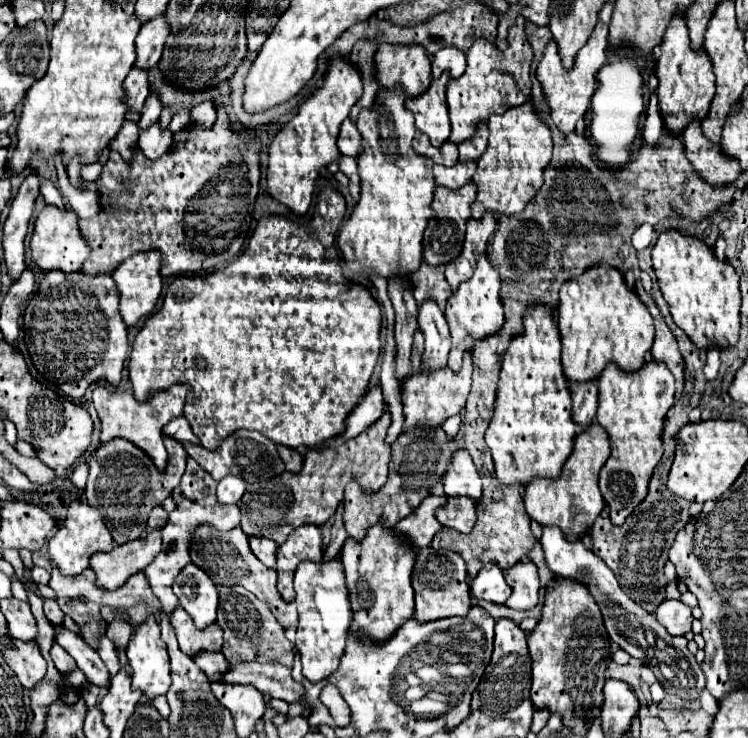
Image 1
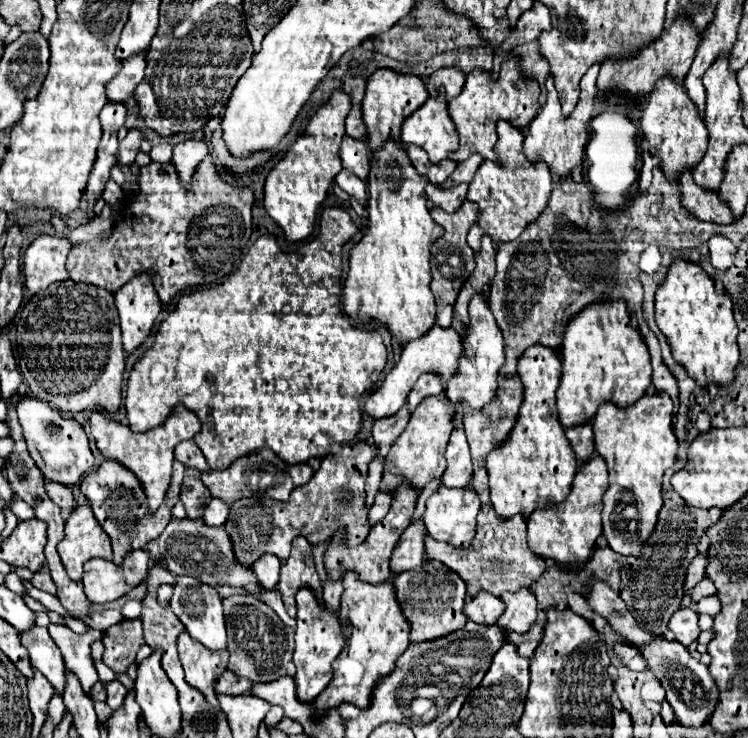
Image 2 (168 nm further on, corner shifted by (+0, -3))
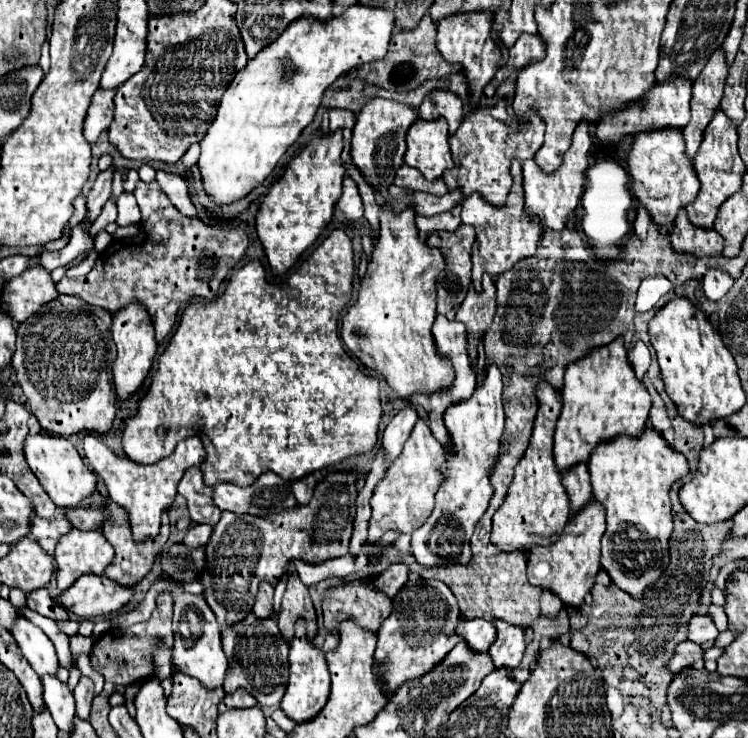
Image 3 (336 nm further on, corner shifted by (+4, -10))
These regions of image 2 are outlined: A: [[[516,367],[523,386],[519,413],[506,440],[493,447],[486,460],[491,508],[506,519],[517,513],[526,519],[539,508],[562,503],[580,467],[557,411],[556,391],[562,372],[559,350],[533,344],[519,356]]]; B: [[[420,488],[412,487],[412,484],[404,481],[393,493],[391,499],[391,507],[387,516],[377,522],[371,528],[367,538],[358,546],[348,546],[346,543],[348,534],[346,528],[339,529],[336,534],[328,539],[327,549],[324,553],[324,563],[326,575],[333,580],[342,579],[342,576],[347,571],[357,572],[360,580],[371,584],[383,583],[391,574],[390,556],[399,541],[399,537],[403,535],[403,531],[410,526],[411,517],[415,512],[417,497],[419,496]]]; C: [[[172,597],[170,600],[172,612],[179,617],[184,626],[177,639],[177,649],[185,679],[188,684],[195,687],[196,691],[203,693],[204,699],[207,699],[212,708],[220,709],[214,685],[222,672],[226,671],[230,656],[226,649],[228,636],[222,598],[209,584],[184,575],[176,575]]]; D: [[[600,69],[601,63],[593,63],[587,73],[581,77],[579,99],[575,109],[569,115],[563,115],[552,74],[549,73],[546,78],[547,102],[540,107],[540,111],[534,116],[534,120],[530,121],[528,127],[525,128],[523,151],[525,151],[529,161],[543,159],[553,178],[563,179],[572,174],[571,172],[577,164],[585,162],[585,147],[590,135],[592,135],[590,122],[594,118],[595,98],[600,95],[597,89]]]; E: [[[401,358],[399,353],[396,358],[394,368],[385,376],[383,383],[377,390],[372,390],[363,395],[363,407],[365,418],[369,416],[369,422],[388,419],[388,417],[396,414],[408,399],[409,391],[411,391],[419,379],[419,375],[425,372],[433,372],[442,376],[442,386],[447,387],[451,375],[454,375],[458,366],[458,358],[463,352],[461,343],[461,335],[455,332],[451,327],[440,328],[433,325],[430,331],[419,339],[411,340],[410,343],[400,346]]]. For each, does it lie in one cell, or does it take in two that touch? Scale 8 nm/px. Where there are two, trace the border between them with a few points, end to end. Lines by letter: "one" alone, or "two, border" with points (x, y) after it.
A: one
B: one
C: two, border (184, 629), (198, 642), (212, 650), (225, 649)
D: one
E: one

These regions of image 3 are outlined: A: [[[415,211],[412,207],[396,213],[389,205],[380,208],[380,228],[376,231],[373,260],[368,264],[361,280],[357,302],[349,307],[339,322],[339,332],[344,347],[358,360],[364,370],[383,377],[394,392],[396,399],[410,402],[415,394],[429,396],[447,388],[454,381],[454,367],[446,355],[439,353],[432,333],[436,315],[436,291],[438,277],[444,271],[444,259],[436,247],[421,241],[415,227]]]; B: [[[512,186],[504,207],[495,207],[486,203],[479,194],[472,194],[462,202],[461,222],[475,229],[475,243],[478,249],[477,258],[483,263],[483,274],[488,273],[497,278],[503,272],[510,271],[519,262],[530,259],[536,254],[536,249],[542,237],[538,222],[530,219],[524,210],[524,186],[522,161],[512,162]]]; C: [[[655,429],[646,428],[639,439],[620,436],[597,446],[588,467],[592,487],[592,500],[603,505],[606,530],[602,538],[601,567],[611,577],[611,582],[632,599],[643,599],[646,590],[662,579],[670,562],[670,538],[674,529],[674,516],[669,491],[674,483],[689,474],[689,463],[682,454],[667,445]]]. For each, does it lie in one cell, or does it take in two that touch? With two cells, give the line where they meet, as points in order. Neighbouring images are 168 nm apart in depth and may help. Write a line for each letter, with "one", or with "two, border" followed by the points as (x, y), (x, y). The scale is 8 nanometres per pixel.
A: one
B: one
C: one

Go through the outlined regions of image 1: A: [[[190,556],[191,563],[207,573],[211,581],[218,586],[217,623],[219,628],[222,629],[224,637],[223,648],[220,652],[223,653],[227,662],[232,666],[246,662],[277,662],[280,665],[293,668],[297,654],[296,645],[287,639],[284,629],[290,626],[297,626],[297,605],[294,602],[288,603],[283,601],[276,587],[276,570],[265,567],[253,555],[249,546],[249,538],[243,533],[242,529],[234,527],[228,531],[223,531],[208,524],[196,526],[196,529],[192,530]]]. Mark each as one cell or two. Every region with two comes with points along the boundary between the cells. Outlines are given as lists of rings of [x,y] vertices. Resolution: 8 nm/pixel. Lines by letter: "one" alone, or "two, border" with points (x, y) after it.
A: two, border (218, 586), (240, 585), (245, 587), (268, 606), (274, 618), (284, 628)

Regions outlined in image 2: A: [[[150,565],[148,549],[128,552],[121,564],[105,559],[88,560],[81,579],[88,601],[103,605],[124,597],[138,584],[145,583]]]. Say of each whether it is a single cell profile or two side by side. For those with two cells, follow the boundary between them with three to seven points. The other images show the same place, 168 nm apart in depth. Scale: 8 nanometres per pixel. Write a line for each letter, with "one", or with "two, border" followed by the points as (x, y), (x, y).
A: one

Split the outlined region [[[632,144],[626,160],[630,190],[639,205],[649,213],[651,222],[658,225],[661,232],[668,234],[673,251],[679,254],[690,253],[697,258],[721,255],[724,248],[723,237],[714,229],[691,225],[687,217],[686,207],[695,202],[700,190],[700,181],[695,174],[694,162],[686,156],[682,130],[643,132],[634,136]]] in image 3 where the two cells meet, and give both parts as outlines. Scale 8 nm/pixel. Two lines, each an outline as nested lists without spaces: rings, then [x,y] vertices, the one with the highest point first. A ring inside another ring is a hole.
[[[682,130],[643,132],[634,136],[632,144],[626,160],[630,190],[639,201],[639,205],[649,213],[651,222],[658,225],[661,232],[670,234],[678,212],[694,203],[700,190],[694,162],[686,156]]]
[[[686,209],[678,212],[668,237],[673,251],[679,254],[690,253],[697,258],[721,255],[724,248],[723,237],[717,231],[691,225]]]

